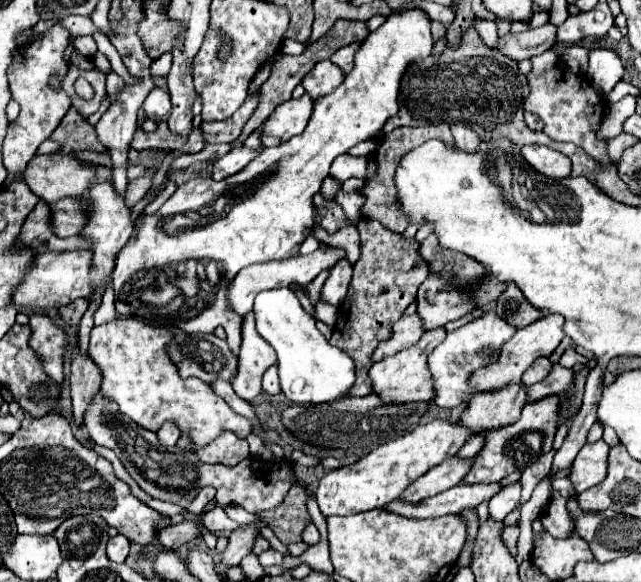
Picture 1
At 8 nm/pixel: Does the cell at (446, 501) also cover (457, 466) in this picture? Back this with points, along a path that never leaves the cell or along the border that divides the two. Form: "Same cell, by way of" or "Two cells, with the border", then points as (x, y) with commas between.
Two cells, with the border (400, 498), (410, 503), (417, 503), (428, 499), (428, 497), (439, 495), (442, 491), (447, 491), (464, 482)

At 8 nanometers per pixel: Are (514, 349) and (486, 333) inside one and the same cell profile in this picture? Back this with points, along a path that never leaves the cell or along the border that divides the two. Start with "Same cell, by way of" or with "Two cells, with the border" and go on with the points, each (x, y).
Two cells, with the border (477, 392), (471, 386), (472, 375), (476, 371), (484, 370), (486, 367), (492, 366), (492, 363), (498, 361), (502, 347), (514, 336), (517, 329)

